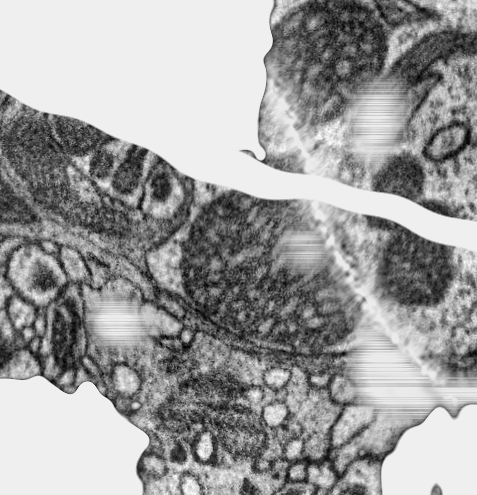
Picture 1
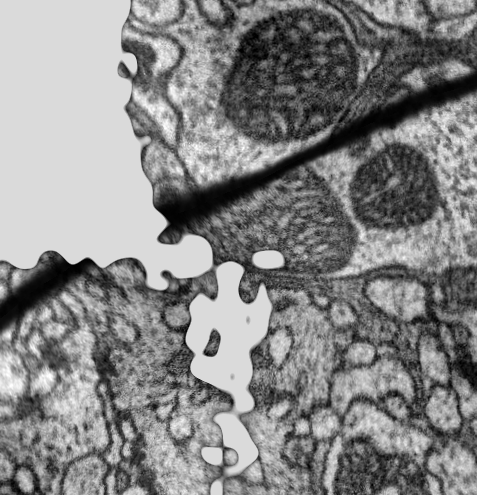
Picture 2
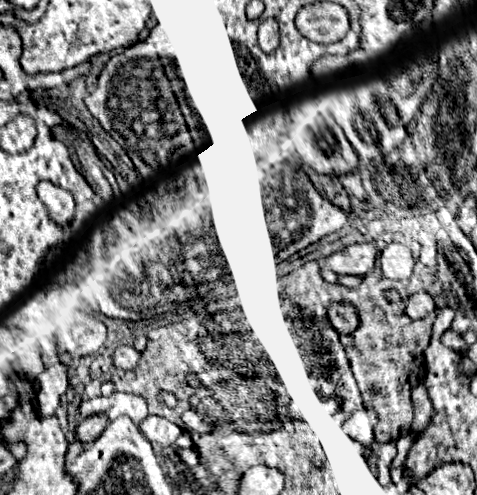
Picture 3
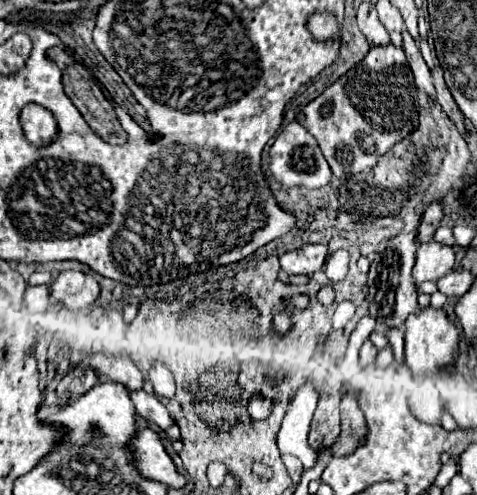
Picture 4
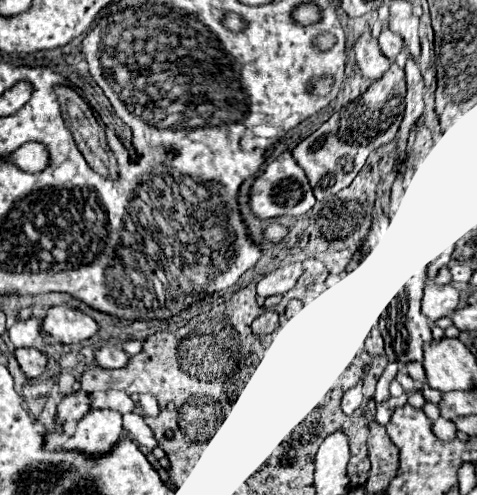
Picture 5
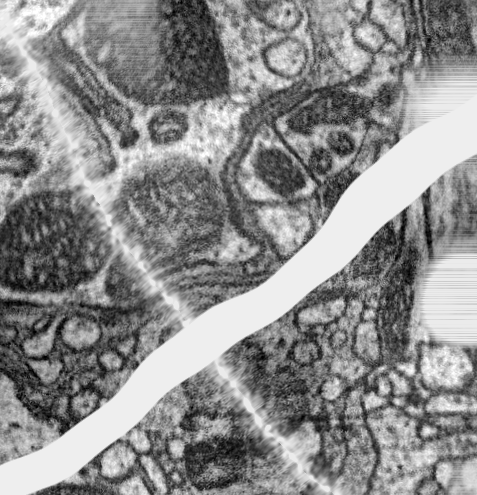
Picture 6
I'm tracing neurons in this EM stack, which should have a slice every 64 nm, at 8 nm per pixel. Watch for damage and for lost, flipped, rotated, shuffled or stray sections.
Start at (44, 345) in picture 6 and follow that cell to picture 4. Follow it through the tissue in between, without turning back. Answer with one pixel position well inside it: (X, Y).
(38, 297)

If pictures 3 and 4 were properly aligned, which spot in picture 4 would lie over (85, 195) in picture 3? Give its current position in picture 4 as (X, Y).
(75, 117)

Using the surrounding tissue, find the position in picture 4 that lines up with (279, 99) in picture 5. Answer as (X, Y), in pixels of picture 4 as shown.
(288, 61)

